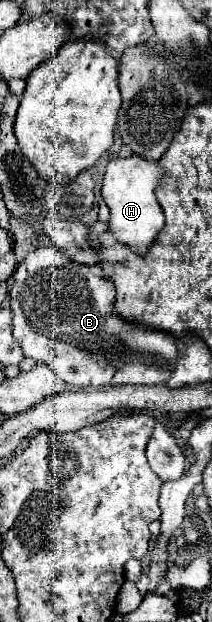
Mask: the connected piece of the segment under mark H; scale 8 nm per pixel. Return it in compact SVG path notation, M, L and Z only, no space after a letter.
M132 154L128 158L116 156L106 166L102 196L110 206L110 230L114 232L116 240L120 240L122 244L126 242L138 254L144 254L148 250L148 246L154 242L154 236L158 236L164 226L162 208L154 194L156 188L162 186L164 176L166 172L158 160L152 162L138 154Z

